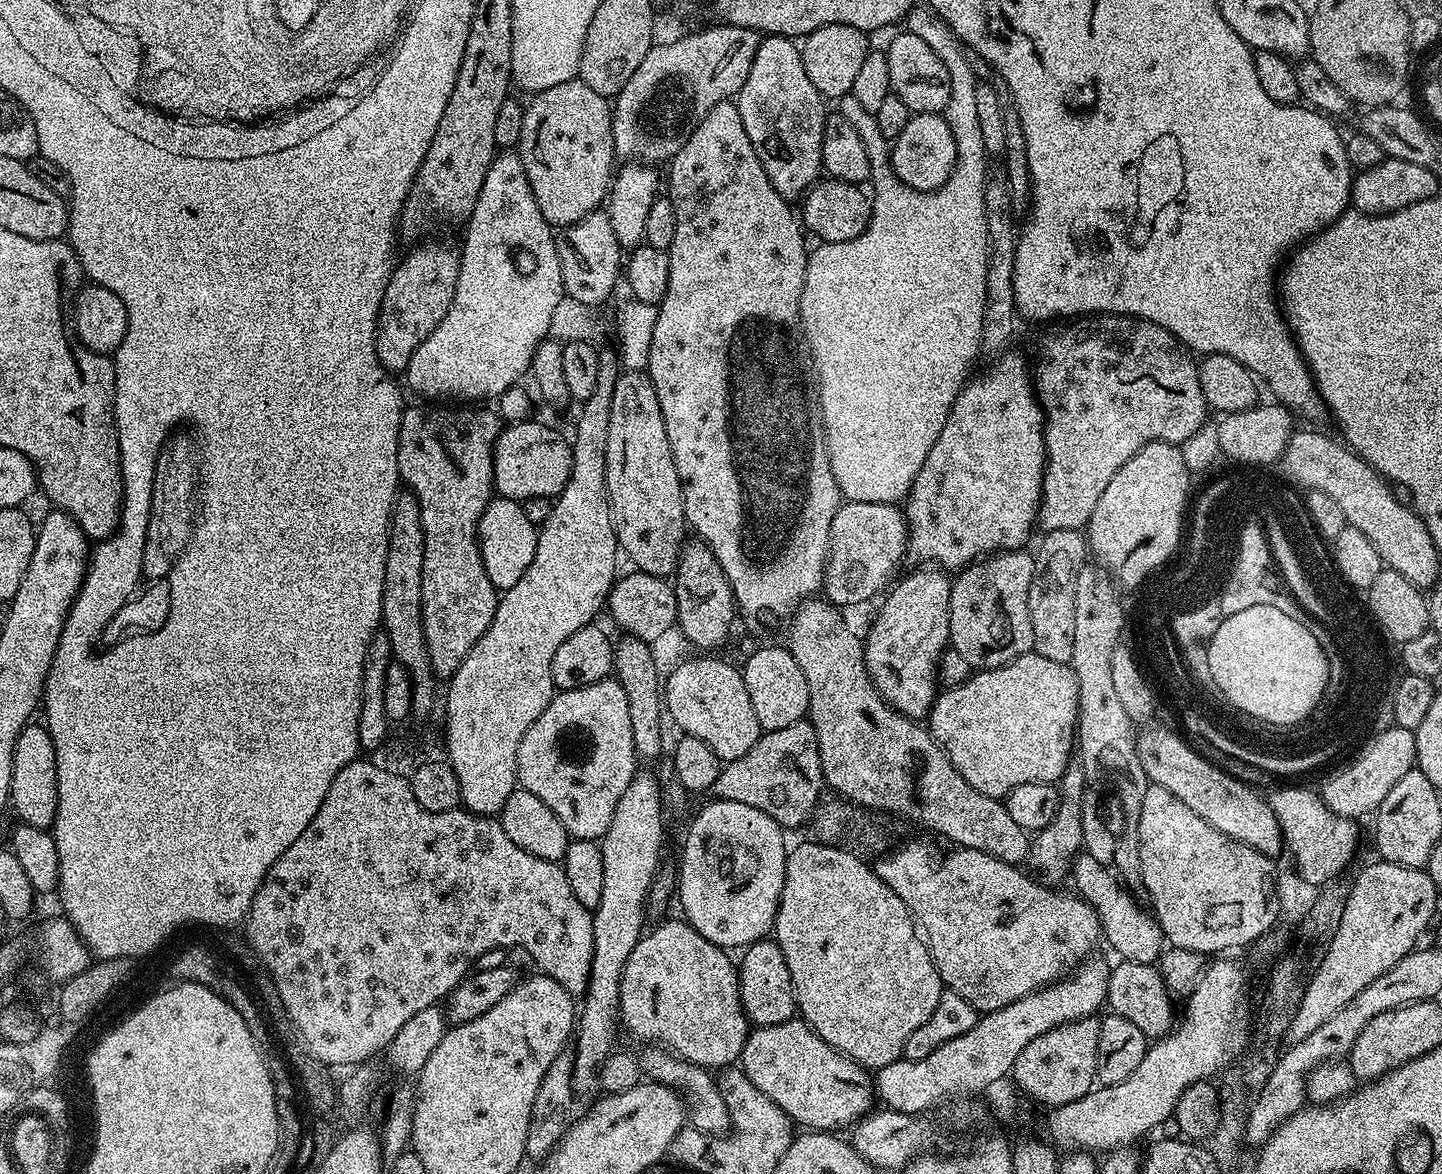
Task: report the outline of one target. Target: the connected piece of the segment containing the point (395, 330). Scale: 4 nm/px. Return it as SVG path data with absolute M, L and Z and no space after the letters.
M424 244L416 248L404 261L397 263L388 279L386 294L382 298L380 314L376 321L376 353L385 372L403 373L414 350L430 338L430 334L446 318L460 273L460 252L444 244Z

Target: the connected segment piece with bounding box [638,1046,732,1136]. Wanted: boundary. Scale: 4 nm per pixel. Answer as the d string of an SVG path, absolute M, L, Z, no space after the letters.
M645 1047L644 1053L639 1053L640 1071L651 1083L661 1084L667 1088L673 1088L675 1092L682 1094L686 1105L686 1120L691 1127L699 1132L705 1132L711 1136L725 1135L731 1129L732 1119L726 1110L726 1102L720 1093L717 1077L709 1069L699 1068L673 1056L671 1052L659 1047Z

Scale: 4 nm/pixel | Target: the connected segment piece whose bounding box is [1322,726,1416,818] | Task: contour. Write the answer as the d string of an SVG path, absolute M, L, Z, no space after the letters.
M1391 726L1377 731L1371 738L1373 740L1345 768L1338 769L1336 776L1324 784L1322 797L1334 814L1349 818L1371 817L1382 798L1386 798L1397 782L1416 767L1416 734L1413 729Z

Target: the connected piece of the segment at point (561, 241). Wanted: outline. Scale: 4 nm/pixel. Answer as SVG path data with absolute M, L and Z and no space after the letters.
M607 211L587 212L578 222L559 229L556 249L565 297L587 306L604 304L611 298L616 283L622 280L622 249Z

